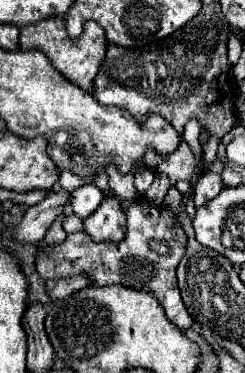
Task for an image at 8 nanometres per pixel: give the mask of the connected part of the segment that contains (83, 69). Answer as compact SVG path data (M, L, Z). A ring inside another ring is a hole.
M47 17L47 19L39 21L39 23L21 27L19 47L21 47L21 51L29 51L29 49L43 51L47 55L47 59L51 61L51 65L65 79L69 79L73 85L81 87L83 91L89 91L91 83L93 83L93 79L95 79L97 71L99 71L101 59L105 57L107 39L105 39L103 27L99 27L95 21L87 21L83 25L83 33L77 39L71 39L67 29L65 29L65 19L63 17Z

